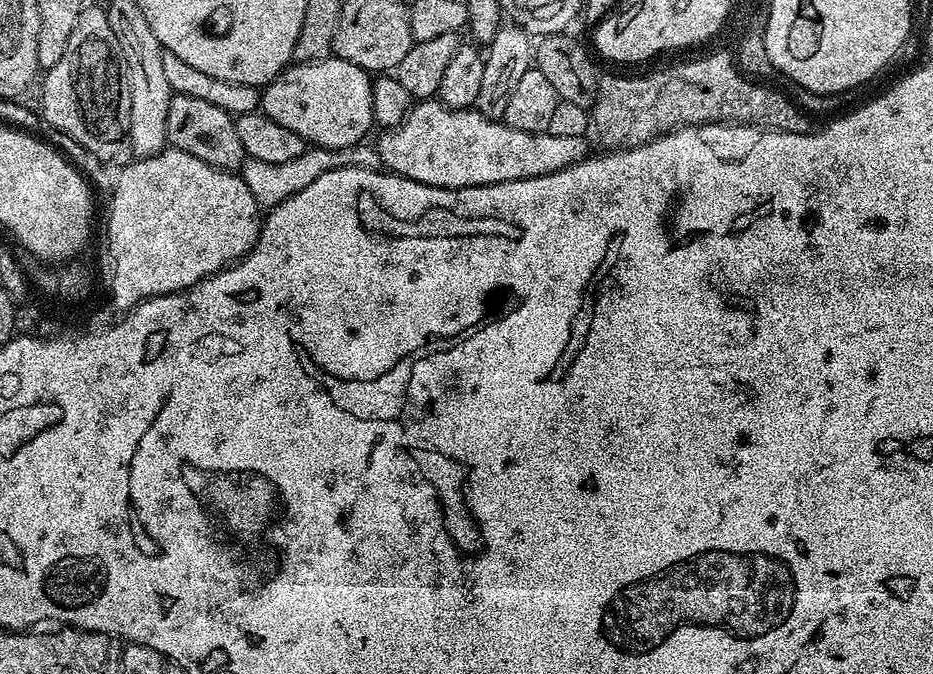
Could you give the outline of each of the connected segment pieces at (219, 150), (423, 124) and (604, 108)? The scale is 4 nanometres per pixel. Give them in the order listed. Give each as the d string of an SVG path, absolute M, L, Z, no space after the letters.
M173 95L170 112L166 114L166 134L171 147L194 154L194 158L202 158L202 162L224 172L239 169L246 159L235 119L226 110L218 110L218 106L202 98Z
M429 98L413 103L407 118L399 127L381 131L376 149L381 163L395 175L429 184L435 188L469 188L498 182L529 180L542 174L554 174L566 166L586 160L590 155L584 136L569 138L549 132L514 130L499 120L491 120L472 108L448 108L439 99Z
M724 52L713 56L704 56L701 60L688 60L685 64L676 64L673 68L664 68L661 72L652 72L649 76L604 76L599 77L596 85L596 98L590 109L590 120L600 131L602 139L612 150L637 148L640 144L649 144L667 132L675 132L681 126L694 124L723 124L735 122L763 126L768 130L782 132L809 131L809 117L787 95L784 96L760 82L753 82L740 71L733 57Z

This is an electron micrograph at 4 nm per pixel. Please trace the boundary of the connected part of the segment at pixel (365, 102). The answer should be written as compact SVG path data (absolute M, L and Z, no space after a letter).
M329 58L313 64L293 63L275 80L263 85L260 108L278 126L294 130L318 148L355 148L374 128L372 119L373 77L354 62Z

